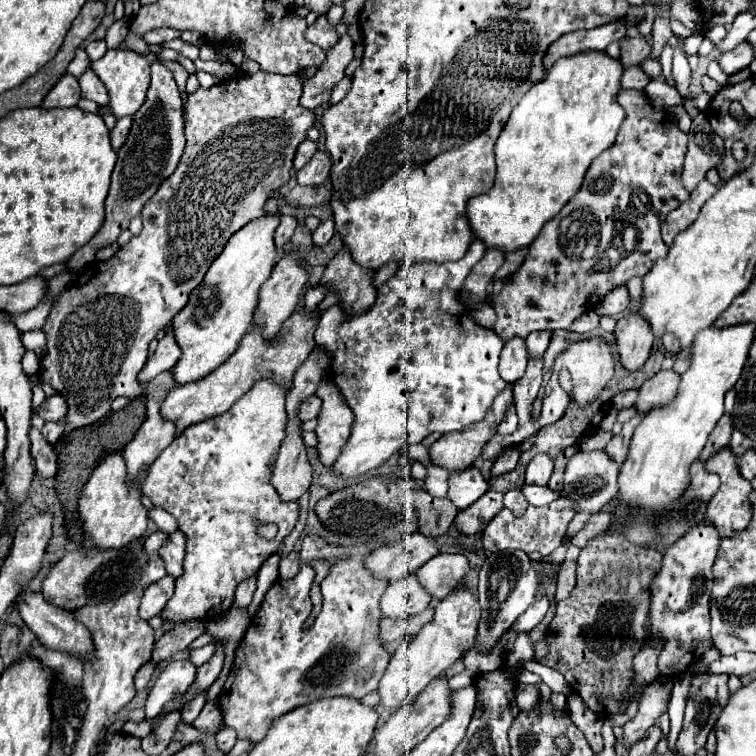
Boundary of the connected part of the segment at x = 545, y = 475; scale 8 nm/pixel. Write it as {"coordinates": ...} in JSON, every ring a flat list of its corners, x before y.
{"coordinates":[[537,454,525,472,525,484,547,484,553,474,553,458,545,454]]}

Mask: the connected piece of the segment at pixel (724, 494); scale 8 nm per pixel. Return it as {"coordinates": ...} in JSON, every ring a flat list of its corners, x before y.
{"coordinates":[[731,446,721,448,715,456,711,456,711,460,705,462,707,470,717,472,721,476,721,488,719,492,711,498,709,506,707,506,707,514,705,520,709,520,711,524,717,526,719,536,727,538,731,536,735,530,745,530,749,520,751,520,751,504,749,504,749,494,753,492,753,486,749,480,743,480,739,476,739,466,737,466,737,454,733,454]]}

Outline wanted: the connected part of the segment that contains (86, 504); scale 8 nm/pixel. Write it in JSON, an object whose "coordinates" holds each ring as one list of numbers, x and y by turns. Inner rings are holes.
{"coordinates":[[121,450,111,452,105,456,105,460,93,470,91,478,87,480,87,486,81,492,79,498,79,516,83,522,83,530,93,546,99,548,121,548,129,544,131,540,137,540,147,530,147,508,141,504,143,498,143,480,147,478,149,466,141,468,139,476,135,480,127,478,127,464,123,460]]}

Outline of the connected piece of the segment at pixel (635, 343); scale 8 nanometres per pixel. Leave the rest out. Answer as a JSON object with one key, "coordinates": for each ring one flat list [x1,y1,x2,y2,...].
{"coordinates":[[629,312,617,322,615,338,619,344,621,364,627,370,639,370,645,364,655,340,655,336,651,336,651,326,643,316,639,316,639,312]]}

